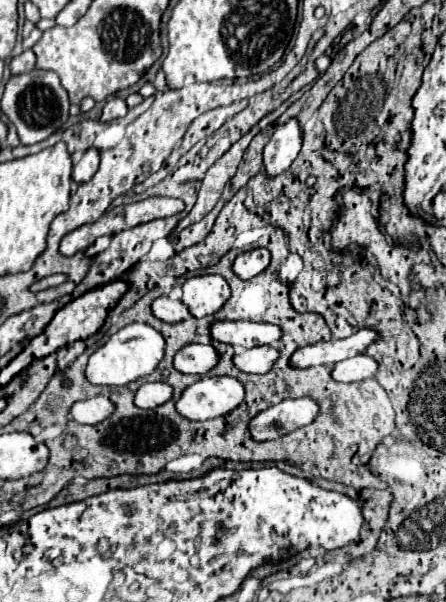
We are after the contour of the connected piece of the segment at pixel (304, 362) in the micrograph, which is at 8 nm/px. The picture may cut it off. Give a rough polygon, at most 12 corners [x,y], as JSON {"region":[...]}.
{"region":[[360,329],[296,349],[290,367],[330,367],[364,353],[378,335]]}

